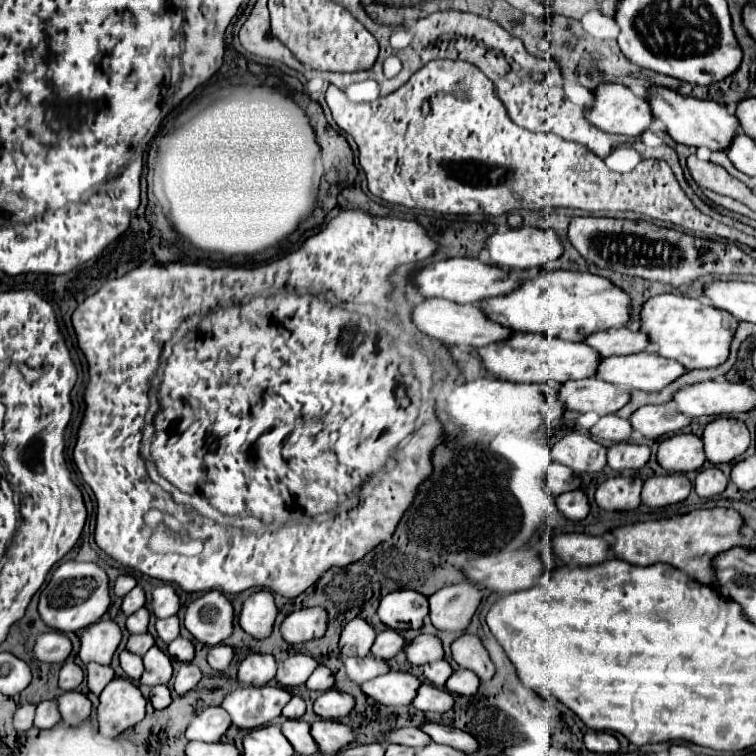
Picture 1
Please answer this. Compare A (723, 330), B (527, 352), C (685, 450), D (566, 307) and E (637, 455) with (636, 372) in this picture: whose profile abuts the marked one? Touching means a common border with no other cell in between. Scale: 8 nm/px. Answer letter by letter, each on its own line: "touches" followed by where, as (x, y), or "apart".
A: touches (668, 358)
B: touches (597, 366)
C: apart
D: apart
E: apart

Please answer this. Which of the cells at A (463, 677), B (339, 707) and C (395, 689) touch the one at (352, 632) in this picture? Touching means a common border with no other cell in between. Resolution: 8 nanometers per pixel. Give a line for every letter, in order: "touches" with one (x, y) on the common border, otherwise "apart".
A: apart
B: apart
C: apart

